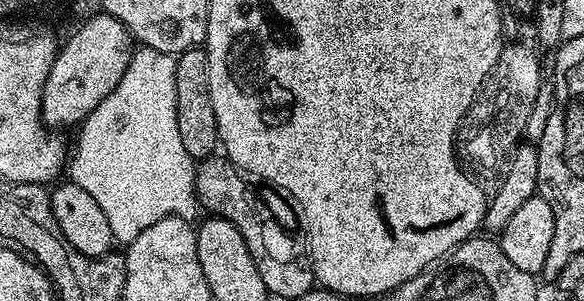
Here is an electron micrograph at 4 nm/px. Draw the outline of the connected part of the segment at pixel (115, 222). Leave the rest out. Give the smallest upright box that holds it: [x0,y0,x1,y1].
[67,46,199,244]

